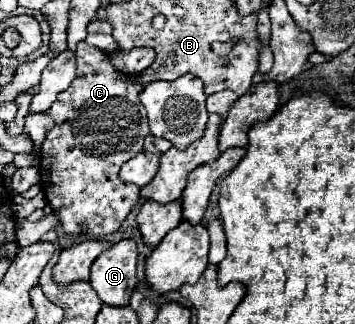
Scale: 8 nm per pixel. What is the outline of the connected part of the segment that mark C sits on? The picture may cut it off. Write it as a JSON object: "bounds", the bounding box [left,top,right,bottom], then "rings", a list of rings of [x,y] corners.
{"bounds":[41,41,149,237],"rings":[[[85,41],[77,45],[75,55],[77,77],[45,111],[55,123],[41,145],[41,185],[65,233],[107,237],[139,203],[139,187],[123,183],[119,169],[143,151],[143,139],[149,135],[145,107],[139,101],[143,87],[121,81],[121,73],[107,61],[107,55]]]}

